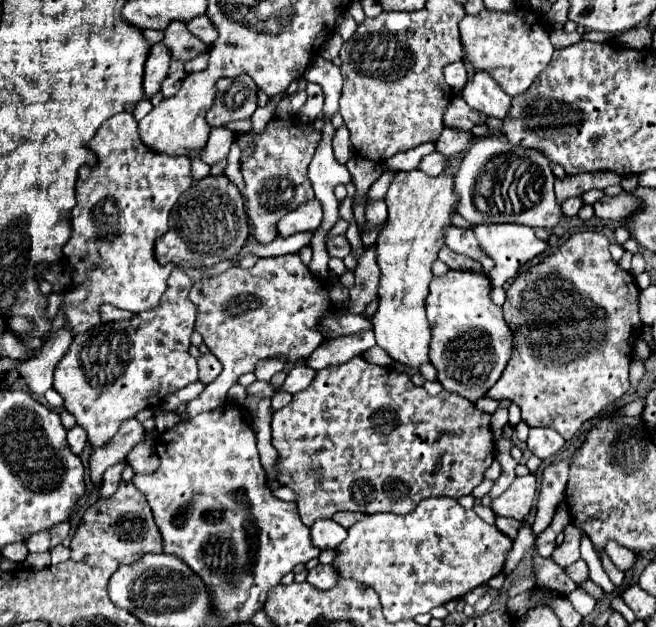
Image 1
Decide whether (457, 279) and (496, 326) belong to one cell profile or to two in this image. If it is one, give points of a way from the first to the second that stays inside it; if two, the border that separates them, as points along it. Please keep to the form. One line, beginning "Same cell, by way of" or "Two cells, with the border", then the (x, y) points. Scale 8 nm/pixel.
Same cell, by way of (475, 321)

